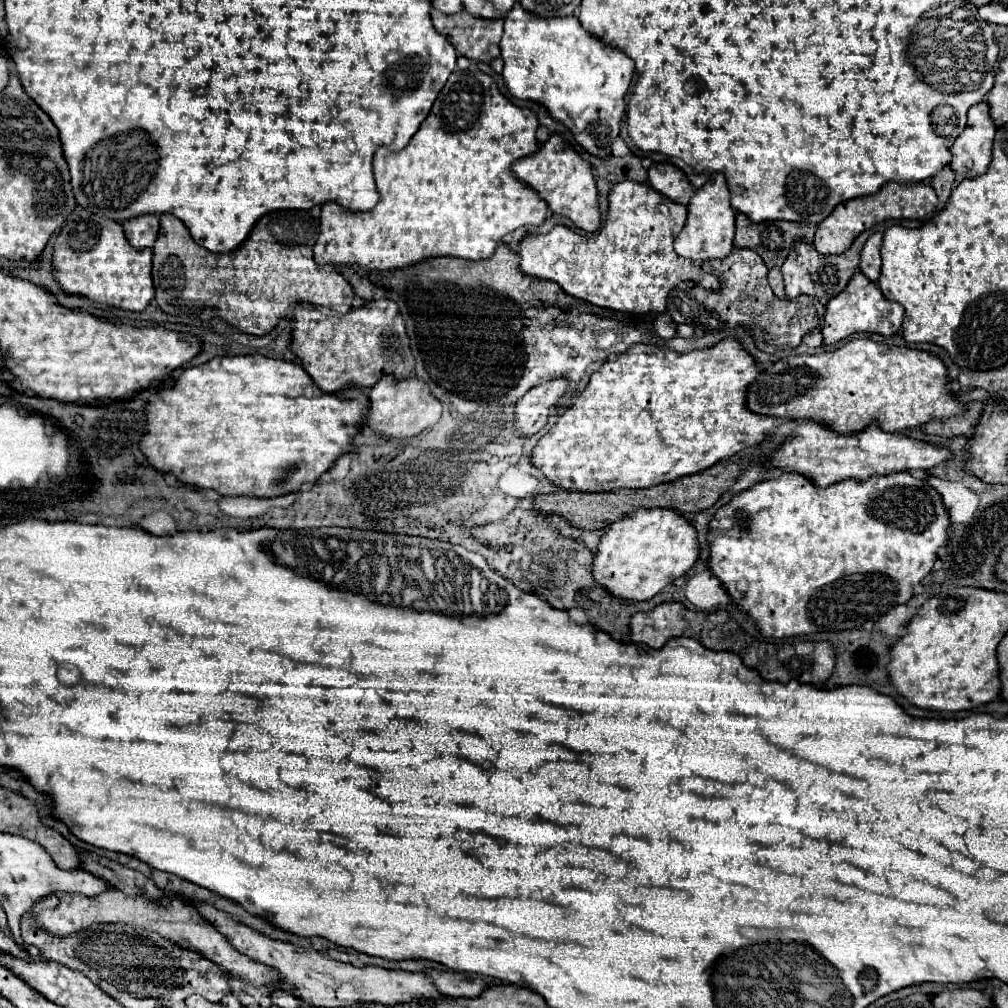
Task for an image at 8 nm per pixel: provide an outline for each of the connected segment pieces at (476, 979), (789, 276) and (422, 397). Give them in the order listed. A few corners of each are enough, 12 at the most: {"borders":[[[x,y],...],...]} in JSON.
{"borders":[[[426,972],[450,998],[478,998],[486,990],[480,976]],[[794,244],[784,266],[786,298],[834,298],[858,270],[860,250],[822,256]],[[414,376],[370,388],[364,426],[384,438],[418,436],[442,404]]]}

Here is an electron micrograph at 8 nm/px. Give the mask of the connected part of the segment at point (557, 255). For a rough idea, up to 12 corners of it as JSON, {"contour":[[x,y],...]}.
{"contour":[[626,180],[598,234],[520,242],[520,268],[626,314],[720,288],[674,252],[684,206]]}

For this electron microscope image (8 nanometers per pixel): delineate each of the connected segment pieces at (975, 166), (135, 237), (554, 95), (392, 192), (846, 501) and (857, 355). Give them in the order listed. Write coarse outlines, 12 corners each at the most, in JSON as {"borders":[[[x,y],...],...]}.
{"borders":[[[988,104],[968,110],[950,148],[958,178],[986,172],[996,126]],[[158,216],[126,220],[126,240],[132,248],[154,246]],[[514,6],[504,82],[612,156],[634,62]],[[456,70],[370,212],[326,202],[318,266],[490,258],[548,206],[510,166],[536,114]],[[906,472],[722,506],[710,572],[766,638],[852,630],[948,542]],[[870,338],[786,356],[754,414],[838,434],[964,412],[940,358]]]}

